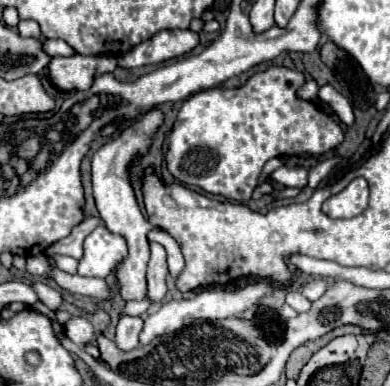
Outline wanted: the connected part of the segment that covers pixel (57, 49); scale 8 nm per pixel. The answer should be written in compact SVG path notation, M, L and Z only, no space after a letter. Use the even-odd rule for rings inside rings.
M43 40L43 50L47 52L47 56L71 56L75 54L75 50L65 44L63 40Z

